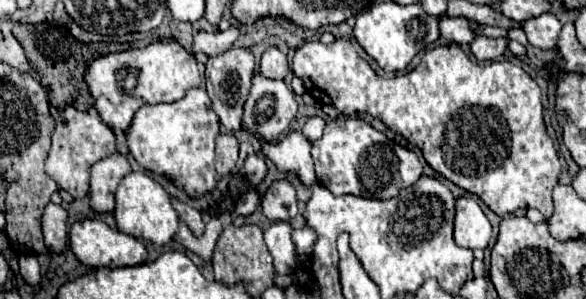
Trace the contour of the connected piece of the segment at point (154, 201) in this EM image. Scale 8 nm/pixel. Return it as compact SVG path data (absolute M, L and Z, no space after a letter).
M128 173L118 191L116 191L116 209L114 209L116 225L122 233L128 233L136 239L150 241L154 245L166 245L176 233L180 219L176 215L176 209L170 203L170 195L164 191L164 187L146 173Z

